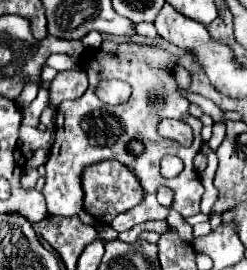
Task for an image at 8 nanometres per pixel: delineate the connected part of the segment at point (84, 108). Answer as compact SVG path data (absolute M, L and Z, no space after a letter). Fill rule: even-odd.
M102 42L100 50L86 56L84 62L86 64L86 72L90 76L90 86L84 92L84 96L80 96L78 100L66 100L58 106L58 116L56 116L56 132L54 132L54 144L50 148L50 156L46 162L46 184L44 184L44 198L46 198L46 206L48 206L48 214L56 214L56 216L76 216L82 208L84 208L84 190L82 190L82 172L88 166L94 166L98 162L104 160L118 160L120 164L128 166L136 178L140 180L142 188L144 188L144 198L142 202L116 216L116 220L112 220L112 228L116 232L126 232L132 226L146 222L146 220L164 220L170 210L180 212L184 218L194 216L200 212L200 198L204 194L204 186L200 182L198 172L194 170L192 158L198 154L198 148L202 146L202 138L200 138L200 130L202 130L202 122L194 116L184 116L182 120L186 124L192 126L194 130L194 142L192 148L184 148L174 140L166 140L160 138L156 134L156 124L160 120L160 106L162 102L168 100L180 100L182 96L176 92L176 82L170 76L170 68L176 64L176 56L168 54L166 50L160 48L150 48L150 46L136 46L136 44L120 44L114 46L112 42ZM112 64L122 64L116 66L118 74L114 72L114 76L118 80L124 80L130 84L132 88L132 96L128 98L128 102L120 104L120 106L110 106L104 104L96 94L96 86L102 80L100 70L102 68L114 68ZM130 138L142 138L142 142L146 142L146 154L142 154L142 158L134 158L130 156L130 152L126 150L126 146L130 144ZM166 154L174 154L180 160L184 160L184 170L176 176L176 178L162 178L160 176L160 160ZM158 186L168 186L174 192L174 202L172 206L162 206L156 200L156 190Z

